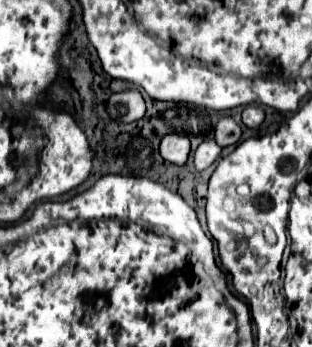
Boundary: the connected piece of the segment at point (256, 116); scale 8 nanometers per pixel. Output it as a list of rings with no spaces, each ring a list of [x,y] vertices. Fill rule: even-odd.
[[[246,106],[242,112],[242,122],[248,128],[258,128],[264,120],[264,110],[260,106]]]

